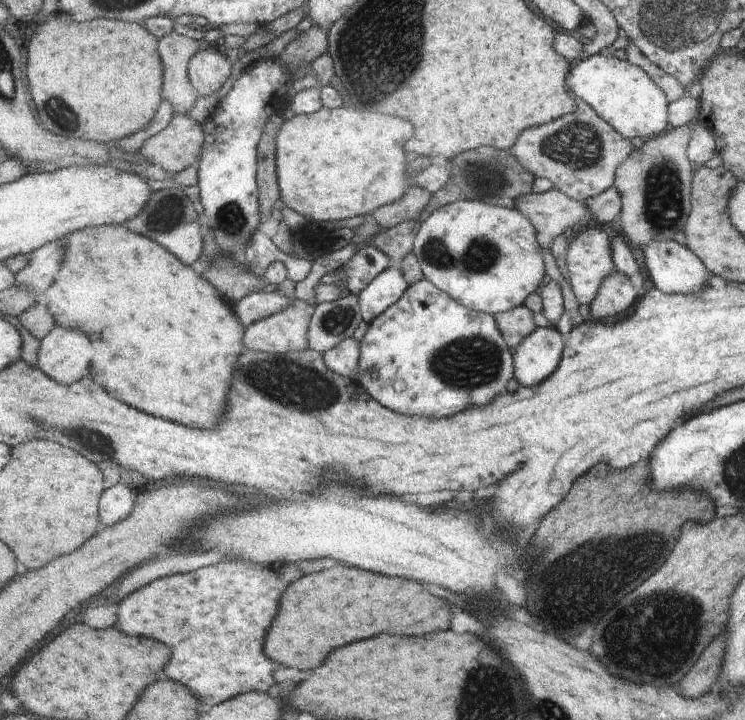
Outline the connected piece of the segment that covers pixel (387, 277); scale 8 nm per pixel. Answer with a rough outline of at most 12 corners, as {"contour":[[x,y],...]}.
{"contour":[[395,263],[358,296],[364,320],[375,321],[409,287]]}

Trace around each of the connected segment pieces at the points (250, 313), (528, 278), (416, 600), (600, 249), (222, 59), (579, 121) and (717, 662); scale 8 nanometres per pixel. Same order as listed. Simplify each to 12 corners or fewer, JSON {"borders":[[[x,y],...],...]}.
{"borders":[[[255,291],[232,304],[245,328],[283,312],[293,296]],[[449,203],[414,242],[469,310],[523,306],[546,273],[516,208]],[[335,566],[281,598],[265,654],[299,670],[451,628],[441,597]],[[597,224],[569,239],[565,262],[580,304],[618,272]],[[201,47],[188,66],[199,98],[213,96],[233,73],[229,58]],[[579,100],[510,150],[585,201],[615,184],[630,139]],[[717,635],[679,682],[685,698],[716,686],[725,638]]]}

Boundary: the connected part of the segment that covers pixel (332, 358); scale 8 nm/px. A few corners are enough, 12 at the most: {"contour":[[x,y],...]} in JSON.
{"contour":[[341,342],[323,353],[325,364],[337,374],[360,382],[360,342]]}

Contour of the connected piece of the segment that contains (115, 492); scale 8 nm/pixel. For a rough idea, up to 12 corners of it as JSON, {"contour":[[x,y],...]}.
{"contour":[[123,483],[104,490],[101,520],[127,520],[137,504],[136,490]]}

